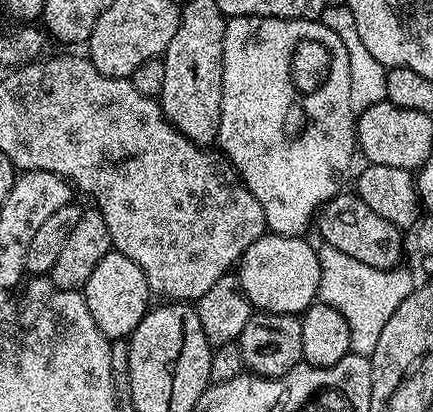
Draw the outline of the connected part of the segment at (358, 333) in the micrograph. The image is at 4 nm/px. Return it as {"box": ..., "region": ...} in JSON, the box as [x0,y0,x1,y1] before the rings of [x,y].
{"box":[319,245,413,358],"region":[[[324,245],[319,250],[319,255],[319,304],[334,307],[334,311],[338,311],[342,319],[346,319],[346,327],[350,327],[351,352],[371,358],[374,347],[378,347],[382,327],[386,327],[390,315],[398,311],[402,299],[406,299],[413,291],[411,275],[404,267],[389,270],[366,267],[366,263],[358,263],[358,259],[350,259],[350,255],[342,255],[342,251],[329,245]]]}

